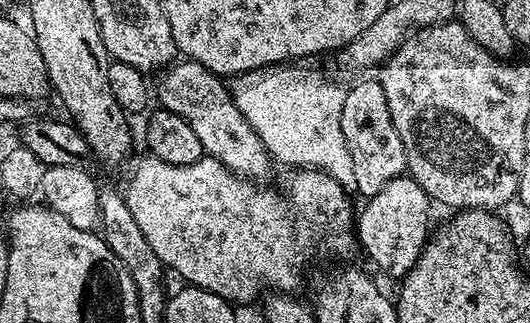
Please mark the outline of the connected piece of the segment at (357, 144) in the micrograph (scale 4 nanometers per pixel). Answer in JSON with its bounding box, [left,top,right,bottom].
[341,80,406,198]

